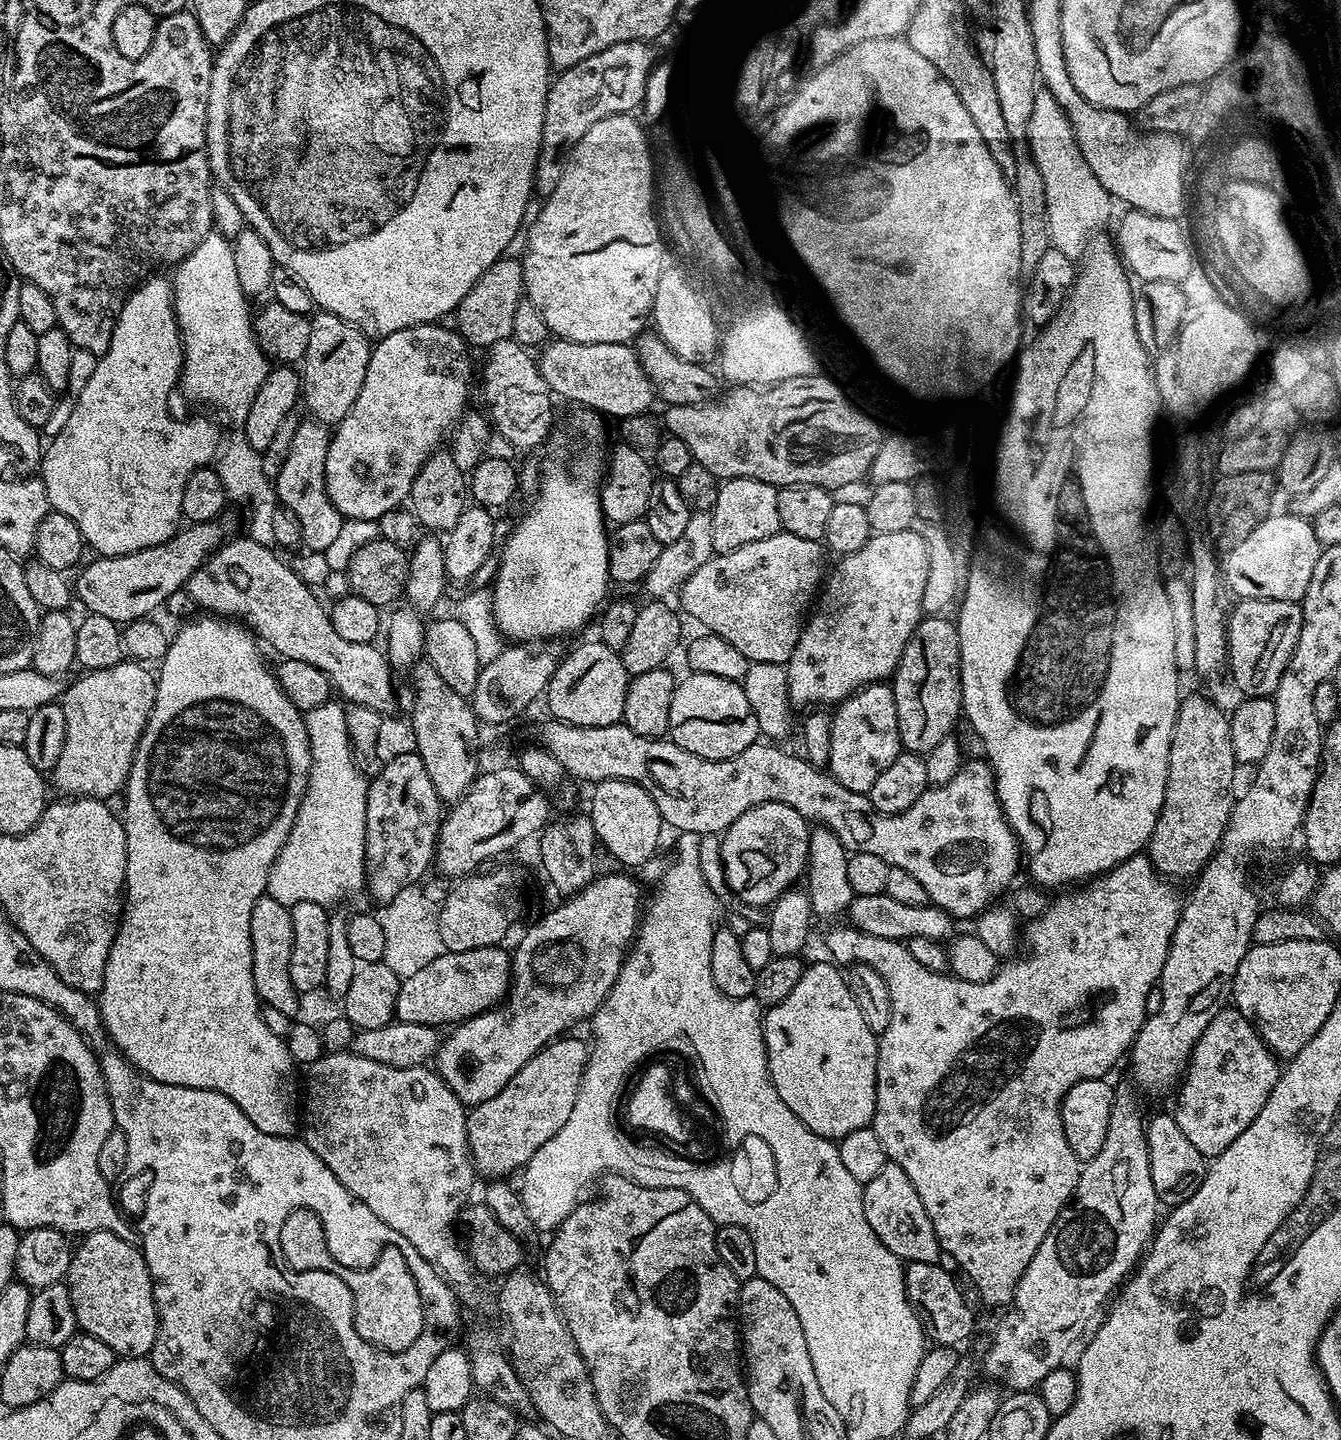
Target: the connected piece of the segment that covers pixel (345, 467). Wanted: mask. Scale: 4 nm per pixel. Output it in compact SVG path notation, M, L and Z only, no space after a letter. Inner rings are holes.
M440 322L415 324L413 328L400 328L396 332L390 332L388 337L375 341L370 354L370 362L366 366L366 382L362 382L362 390L358 390L358 398L354 398L354 406L350 406L350 414L346 414L346 418L342 418L342 422L335 425L326 450L326 472L324 474L326 494L330 502L346 518L378 521L387 511L401 507L411 497L412 483L418 470L427 462L429 456L441 447L440 439L443 438L444 431L448 432L466 412L464 403L468 400L468 379L472 376L472 364L468 361L470 348L465 344L464 337L459 331L451 327L450 329L443 328L442 325L443 323Z

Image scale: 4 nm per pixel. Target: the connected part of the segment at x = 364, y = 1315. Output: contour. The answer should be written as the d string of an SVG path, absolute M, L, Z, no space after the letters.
M384 1248L382 1254L368 1268L360 1271L345 1271L344 1281L352 1291L354 1302L354 1330L367 1344L384 1352L405 1352L420 1337L426 1327L426 1309L418 1282L402 1258L402 1250Z

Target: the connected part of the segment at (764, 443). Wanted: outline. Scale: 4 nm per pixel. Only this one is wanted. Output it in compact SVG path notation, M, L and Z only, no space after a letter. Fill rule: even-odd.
M816 375L796 376L792 380L782 380L780 383L765 387L763 390L757 390L752 386L732 386L727 389L729 392L724 397L721 395L706 404L665 407L663 410L665 411L664 424L668 427L666 429L667 435L676 436L684 442L690 450L693 461L701 464L706 470L710 470L710 474L720 482L730 479L756 479L760 483L773 484L780 488L793 488L796 484L805 484L810 488L837 490L836 488L844 488L847 484L854 483L855 480L861 479L863 481L868 473L868 468L872 465L874 454L878 454L880 449L882 439L880 428L863 412L863 410L865 411L863 407L860 409L848 404L847 398L844 397L845 389L843 387L840 389L834 381Z

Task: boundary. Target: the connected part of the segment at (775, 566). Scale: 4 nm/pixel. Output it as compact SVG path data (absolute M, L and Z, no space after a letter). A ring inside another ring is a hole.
M780 530L768 538L713 555L678 590L679 607L686 616L688 614L702 624L705 631L737 647L749 663L785 665L794 652L805 616L819 591L824 576L822 554L824 550L819 541L798 538Z

